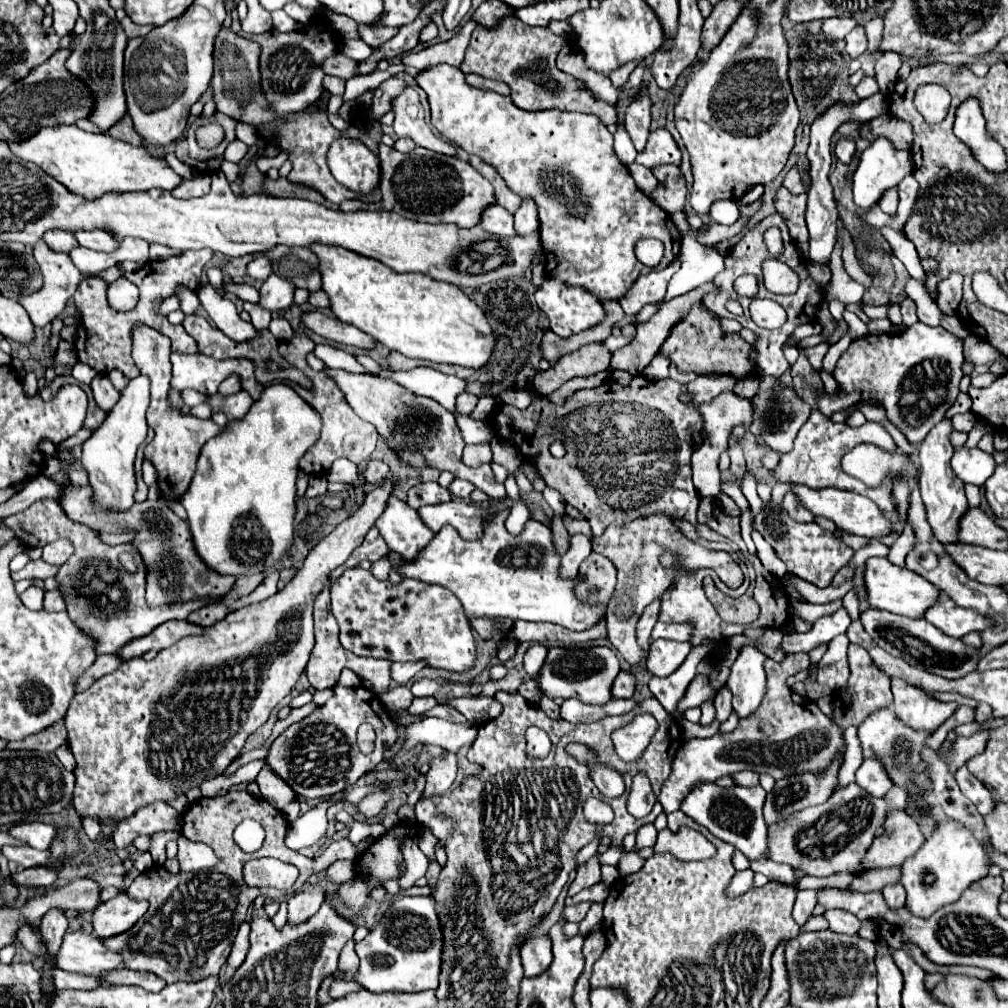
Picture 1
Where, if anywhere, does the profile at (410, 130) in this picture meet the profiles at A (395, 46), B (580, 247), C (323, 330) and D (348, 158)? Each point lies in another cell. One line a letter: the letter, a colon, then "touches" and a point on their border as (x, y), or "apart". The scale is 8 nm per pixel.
A: apart
B: touches (441, 136)
C: apart
D: apart

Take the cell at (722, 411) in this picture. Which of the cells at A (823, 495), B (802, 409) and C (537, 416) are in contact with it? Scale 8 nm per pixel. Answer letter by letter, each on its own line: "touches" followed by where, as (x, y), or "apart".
A: apart
B: touches (752, 413)
C: touches (691, 475)

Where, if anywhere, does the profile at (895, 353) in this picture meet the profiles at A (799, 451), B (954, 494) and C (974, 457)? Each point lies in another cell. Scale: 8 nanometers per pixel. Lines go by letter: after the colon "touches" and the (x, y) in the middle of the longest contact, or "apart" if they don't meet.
A: touches (823, 414)
B: touches (930, 430)
C: apart

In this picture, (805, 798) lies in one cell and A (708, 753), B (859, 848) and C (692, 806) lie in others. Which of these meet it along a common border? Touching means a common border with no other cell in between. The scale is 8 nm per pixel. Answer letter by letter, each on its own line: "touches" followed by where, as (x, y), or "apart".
A: touches (807, 772)
B: touches (801, 810)
C: touches (762, 810)

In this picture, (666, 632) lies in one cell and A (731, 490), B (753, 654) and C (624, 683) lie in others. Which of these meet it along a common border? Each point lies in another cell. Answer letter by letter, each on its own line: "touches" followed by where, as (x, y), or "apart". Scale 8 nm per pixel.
A: apart
B: apart
C: apart

